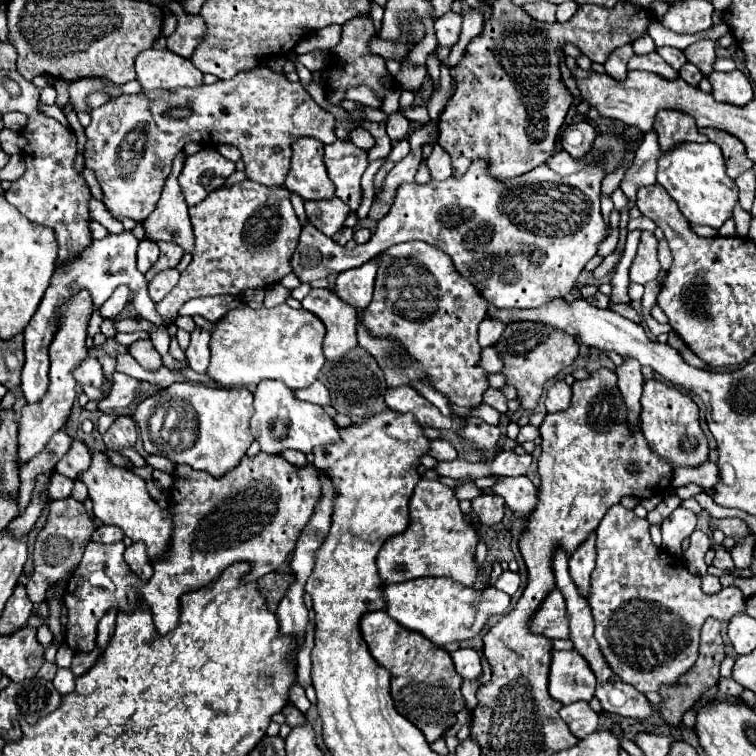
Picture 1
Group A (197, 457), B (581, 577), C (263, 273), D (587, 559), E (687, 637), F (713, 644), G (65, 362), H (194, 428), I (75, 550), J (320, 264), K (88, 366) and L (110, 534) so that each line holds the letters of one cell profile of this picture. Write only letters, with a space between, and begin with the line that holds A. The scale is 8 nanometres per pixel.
A H
B D
C
E
F
G
I
J
K
L

